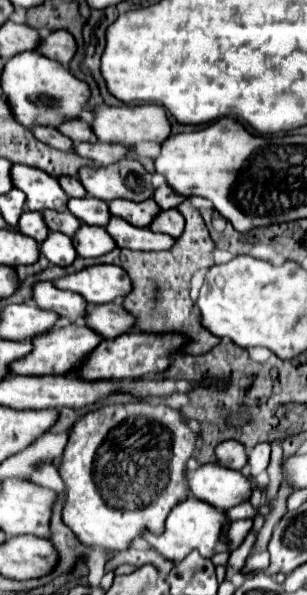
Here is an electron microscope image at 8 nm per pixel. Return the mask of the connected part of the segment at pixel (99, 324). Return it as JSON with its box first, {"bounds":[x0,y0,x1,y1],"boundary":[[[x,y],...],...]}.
{"bounds":[86,302,136,338],"boundary":[[[118,302],[108,304],[92,304],[86,314],[86,326],[102,334],[104,338],[118,338],[132,330],[136,318],[122,308]]]}

